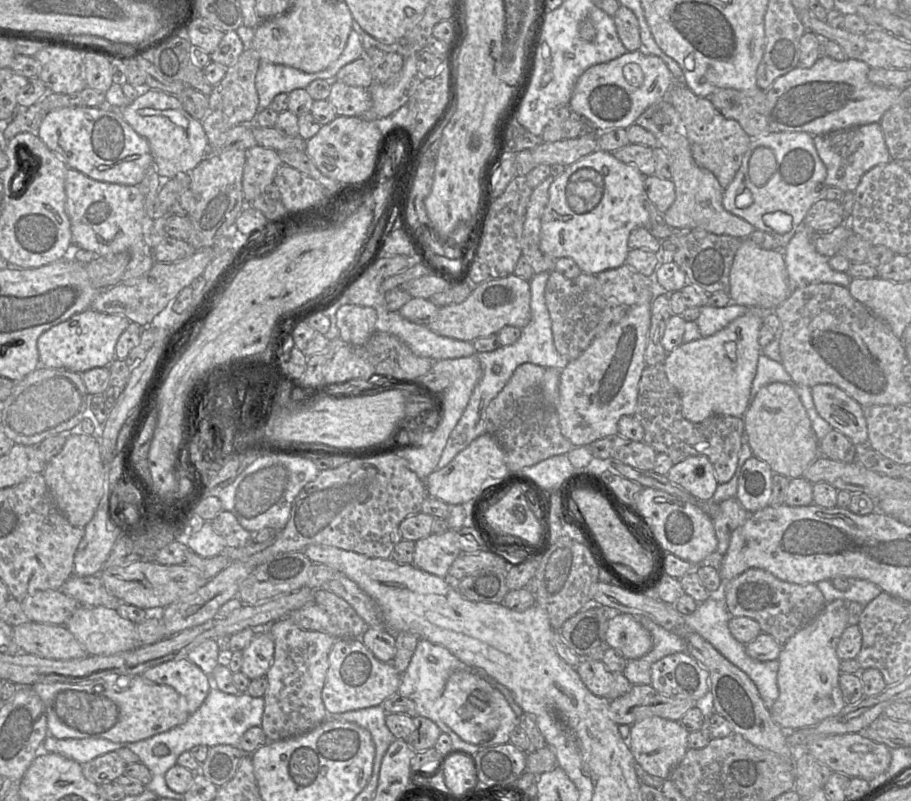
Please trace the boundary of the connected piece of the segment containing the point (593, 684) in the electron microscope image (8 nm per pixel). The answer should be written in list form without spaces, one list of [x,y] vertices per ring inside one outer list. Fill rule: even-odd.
[[[582,659],[576,670],[594,695],[611,701],[629,692],[633,686],[623,673],[608,670],[602,661]]]

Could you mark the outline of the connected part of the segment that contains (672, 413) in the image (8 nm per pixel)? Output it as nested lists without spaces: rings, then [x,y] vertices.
[[[664,363],[646,366],[638,383],[637,405],[633,415],[644,429],[643,442],[657,453],[667,454],[674,464],[690,456],[705,456],[715,469],[718,484],[727,483],[734,475],[745,440],[744,420],[730,415],[712,415],[699,423],[686,420],[681,399],[670,384]]]

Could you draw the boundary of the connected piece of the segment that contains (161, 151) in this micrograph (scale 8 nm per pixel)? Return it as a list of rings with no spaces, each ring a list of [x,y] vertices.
[[[148,89],[118,110],[134,131],[148,142],[153,158],[152,165],[162,180],[190,173],[209,155],[209,143],[202,122],[186,112],[174,95]]]

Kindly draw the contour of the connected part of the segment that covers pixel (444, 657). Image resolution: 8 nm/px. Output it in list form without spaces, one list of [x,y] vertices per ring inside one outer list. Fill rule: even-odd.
[[[420,639],[418,642],[411,661],[406,671],[402,674],[398,693],[408,699],[411,699],[415,703],[418,716],[432,720],[440,728],[442,733],[447,734],[452,740],[454,749],[465,750],[476,754],[481,747],[462,740],[449,726],[442,721],[439,716],[441,697],[444,692],[445,684],[449,676],[455,671],[467,671],[482,678],[492,687],[501,692],[518,717],[523,715],[523,709],[516,703],[511,691],[506,686],[490,676],[484,669],[465,664],[455,655],[453,655],[447,648],[434,644],[425,639]]]

